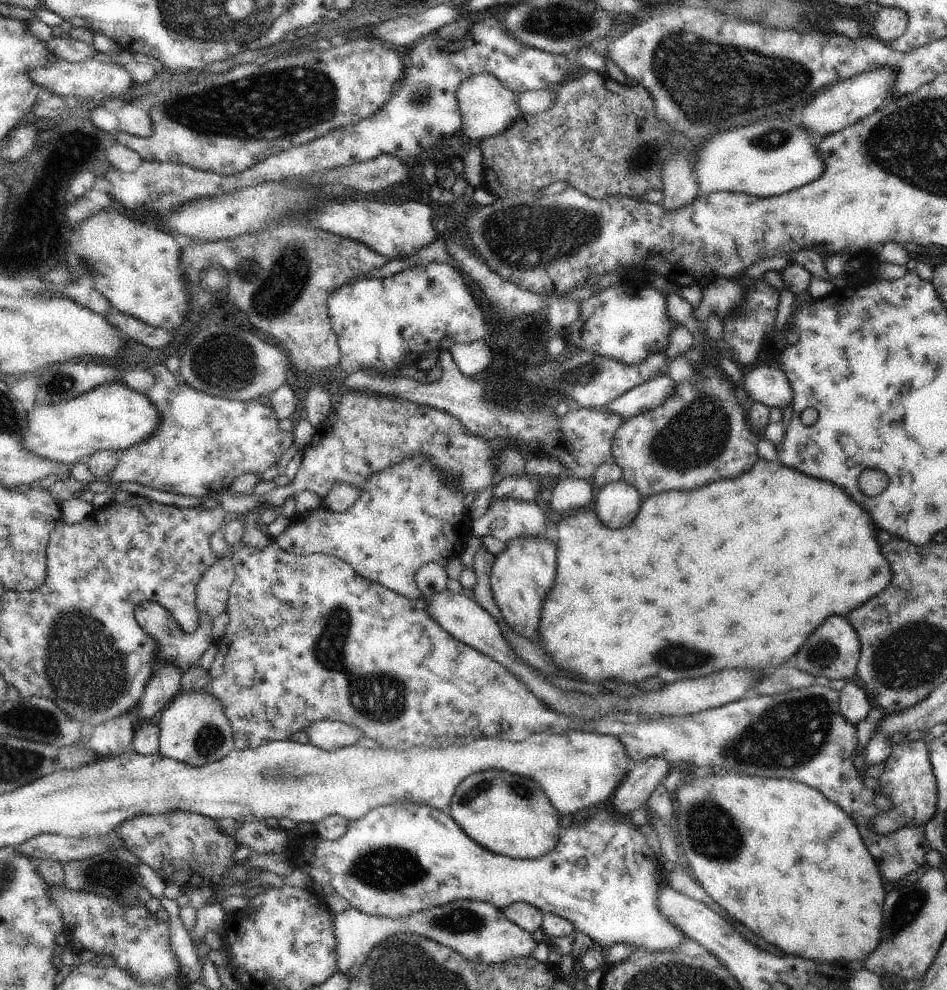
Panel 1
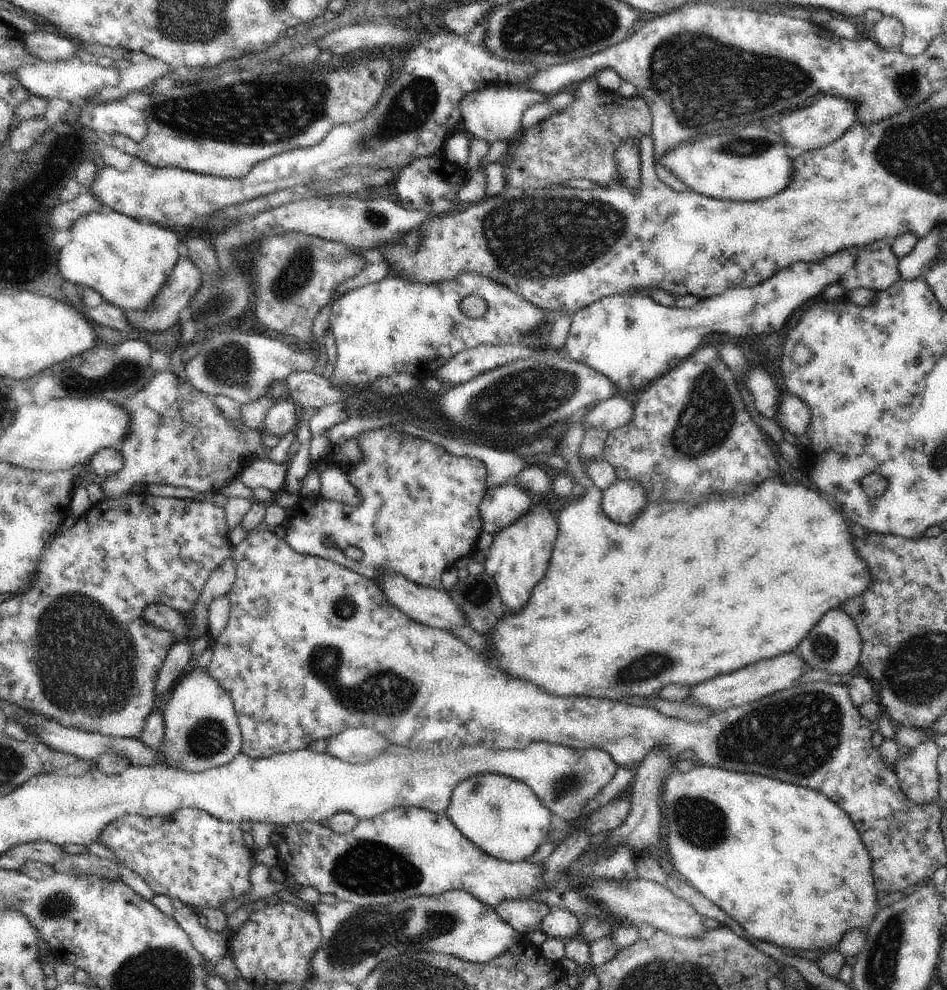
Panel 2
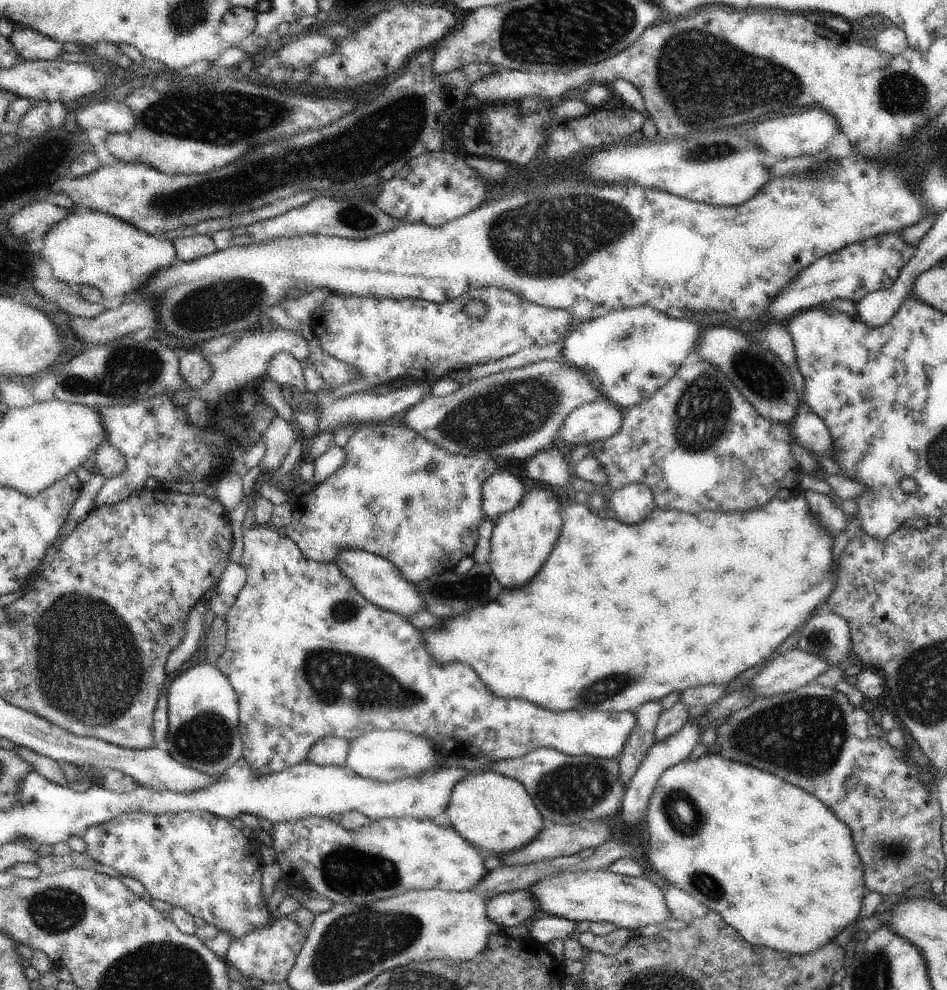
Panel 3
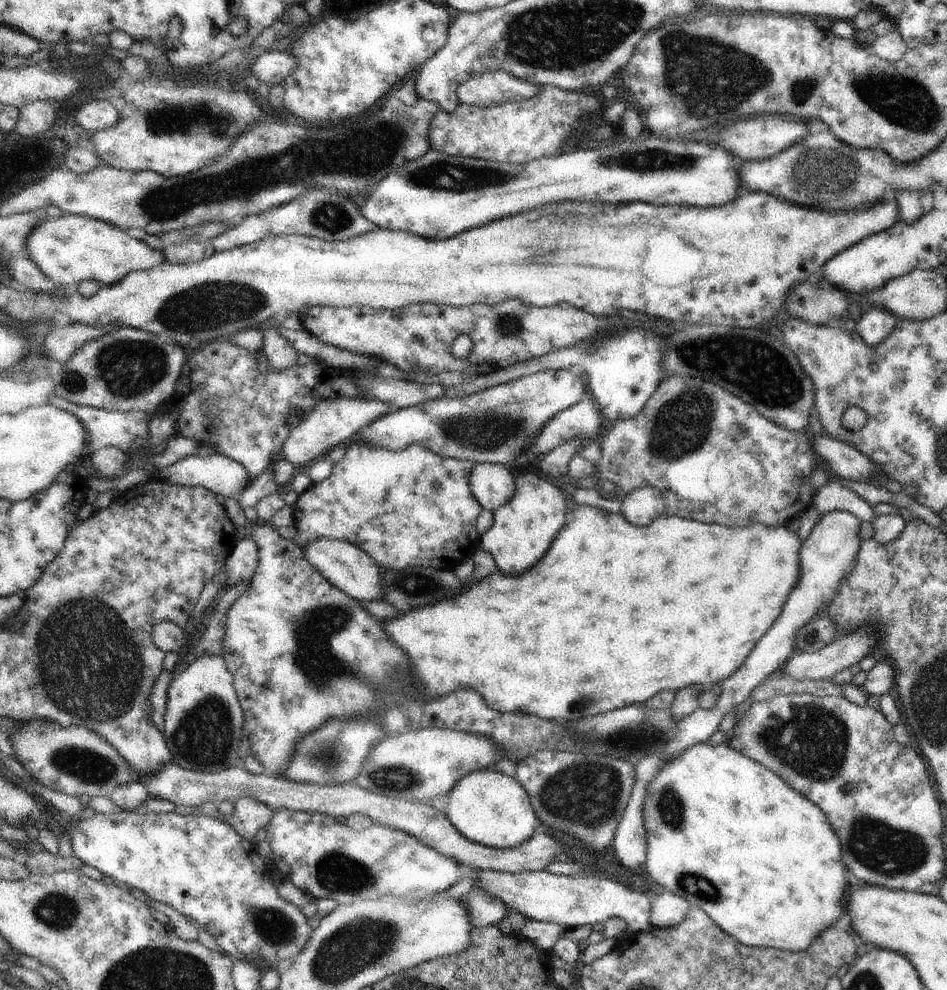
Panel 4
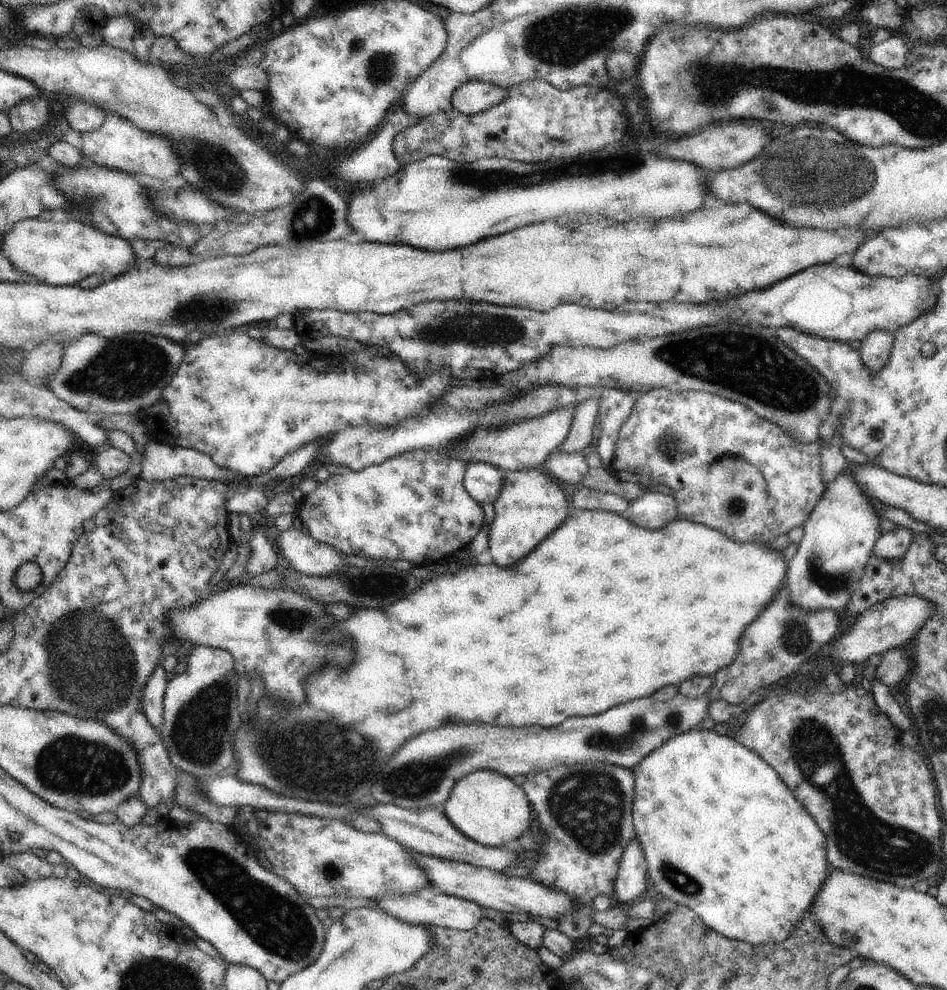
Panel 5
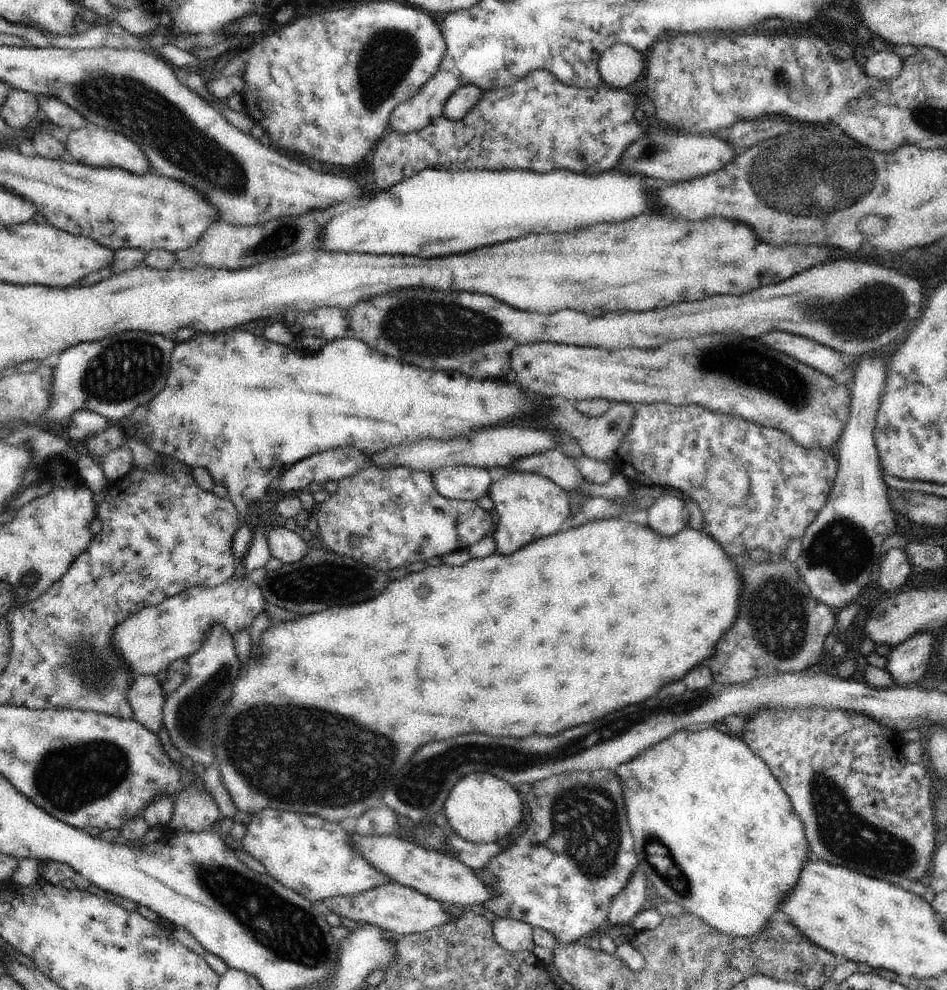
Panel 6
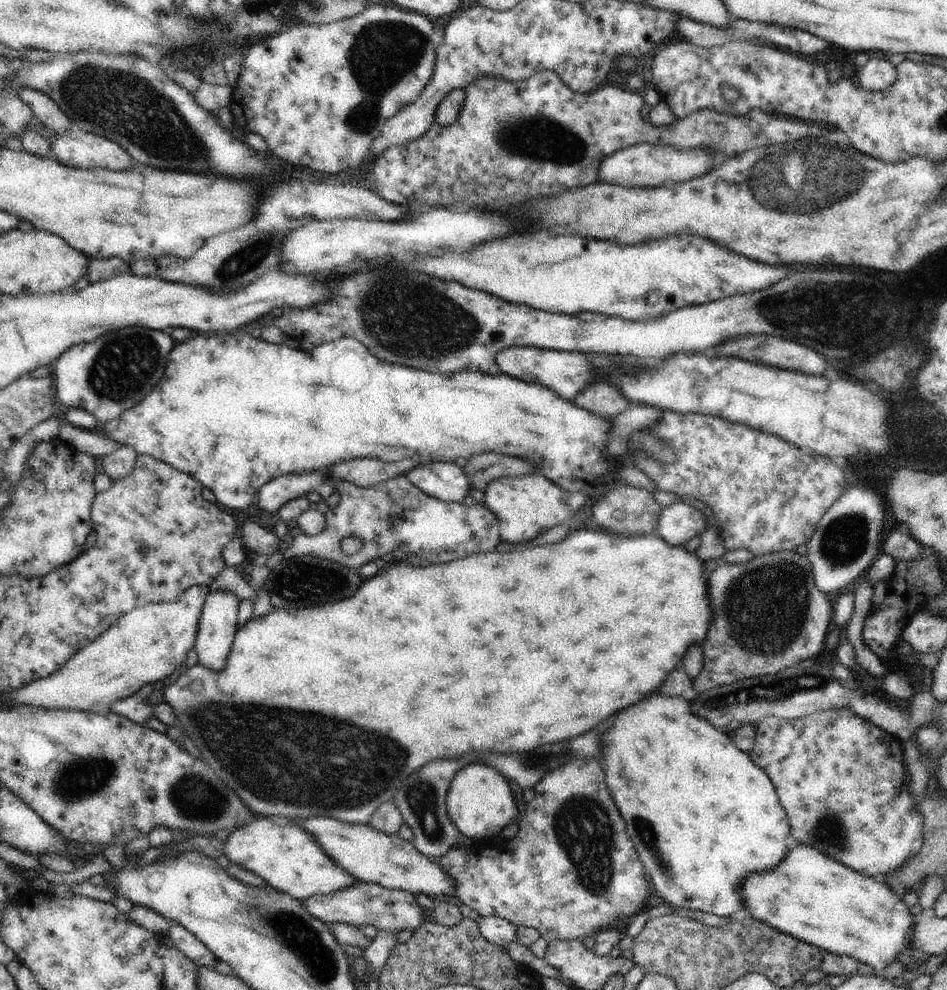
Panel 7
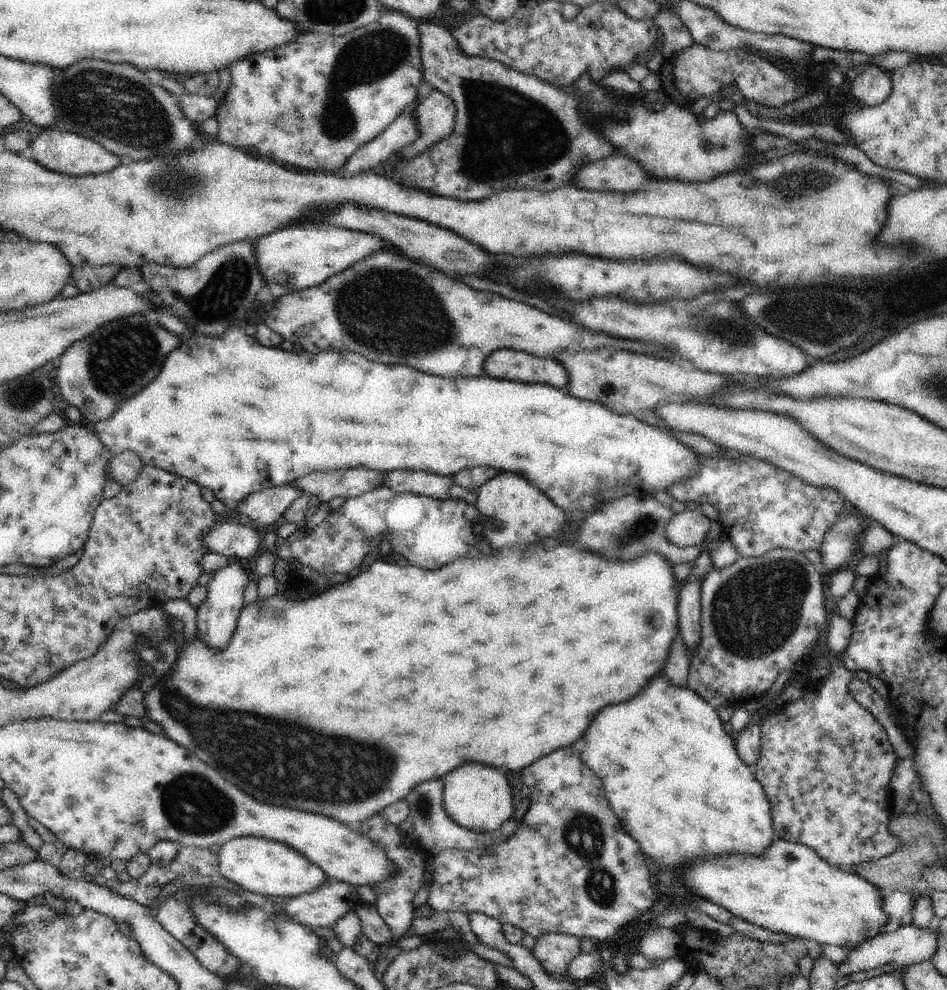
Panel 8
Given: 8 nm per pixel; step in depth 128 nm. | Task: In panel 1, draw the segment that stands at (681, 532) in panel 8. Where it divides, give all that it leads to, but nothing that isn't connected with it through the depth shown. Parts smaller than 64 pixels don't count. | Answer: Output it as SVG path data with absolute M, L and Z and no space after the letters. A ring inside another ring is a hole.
M622 478L601 488L591 507L604 524L610 528L622 528L636 518L642 503L638 489Z

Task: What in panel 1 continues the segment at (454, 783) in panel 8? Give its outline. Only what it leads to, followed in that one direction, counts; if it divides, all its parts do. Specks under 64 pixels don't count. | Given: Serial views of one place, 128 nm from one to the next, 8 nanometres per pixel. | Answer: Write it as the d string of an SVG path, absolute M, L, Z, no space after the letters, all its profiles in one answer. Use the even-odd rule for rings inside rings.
M498 769L479 772L462 781L447 812L482 848L513 859L543 857L552 852L562 832L561 815L535 780Z

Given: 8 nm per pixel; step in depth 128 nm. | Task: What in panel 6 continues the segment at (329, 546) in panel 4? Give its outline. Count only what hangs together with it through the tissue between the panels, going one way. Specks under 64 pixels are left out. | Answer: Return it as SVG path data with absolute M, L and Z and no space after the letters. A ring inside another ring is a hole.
M286 526L274 527L267 533L267 545L272 557L288 564L298 562L314 547L309 536L299 536Z

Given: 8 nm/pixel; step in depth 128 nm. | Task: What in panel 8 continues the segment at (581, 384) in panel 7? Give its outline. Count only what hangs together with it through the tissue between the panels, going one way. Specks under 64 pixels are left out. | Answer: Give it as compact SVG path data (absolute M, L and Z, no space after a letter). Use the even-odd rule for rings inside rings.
M514 349L493 352L483 366L485 376L528 384L542 382L564 391L569 381L568 373L556 358L535 357Z

